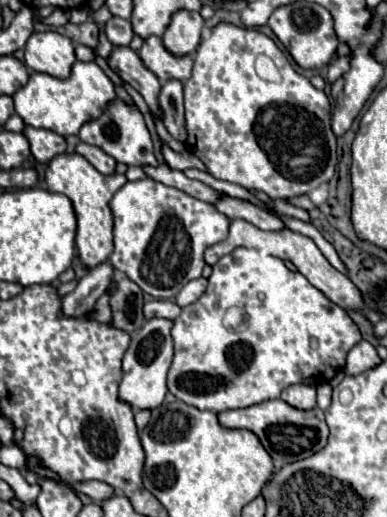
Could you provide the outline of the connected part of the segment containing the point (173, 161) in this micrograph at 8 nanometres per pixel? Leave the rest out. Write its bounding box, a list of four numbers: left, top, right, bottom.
[162,144,206,170]

